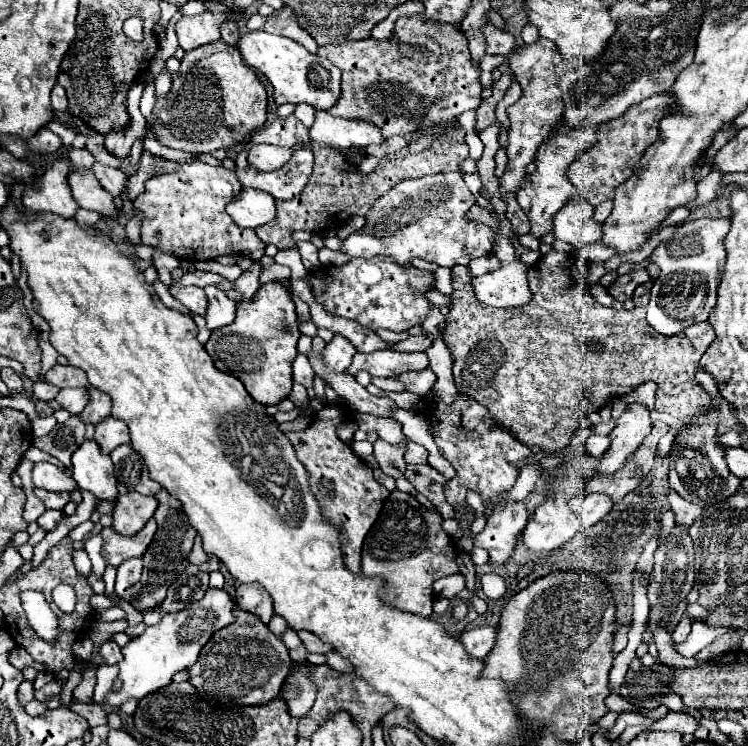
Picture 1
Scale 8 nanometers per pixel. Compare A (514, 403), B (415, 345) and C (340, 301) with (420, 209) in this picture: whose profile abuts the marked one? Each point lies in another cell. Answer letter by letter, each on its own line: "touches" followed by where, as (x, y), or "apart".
A: touches (460, 264)
B: apart
C: touches (382, 255)

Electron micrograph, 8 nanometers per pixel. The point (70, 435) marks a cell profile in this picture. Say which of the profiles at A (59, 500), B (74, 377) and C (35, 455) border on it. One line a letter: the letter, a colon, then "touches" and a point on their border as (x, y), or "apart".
A: apart
B: apart
C: touches (50, 455)

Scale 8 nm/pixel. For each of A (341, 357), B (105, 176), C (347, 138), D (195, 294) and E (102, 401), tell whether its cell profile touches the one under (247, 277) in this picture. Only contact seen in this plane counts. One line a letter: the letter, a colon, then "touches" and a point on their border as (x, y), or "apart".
A: apart
B: apart
C: apart
D: apart
E: apart

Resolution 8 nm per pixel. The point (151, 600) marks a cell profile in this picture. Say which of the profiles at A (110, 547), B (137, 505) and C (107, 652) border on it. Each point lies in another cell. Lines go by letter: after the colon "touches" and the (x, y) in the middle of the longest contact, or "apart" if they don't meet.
A: touches (153, 535)
B: touches (157, 505)
C: apart

